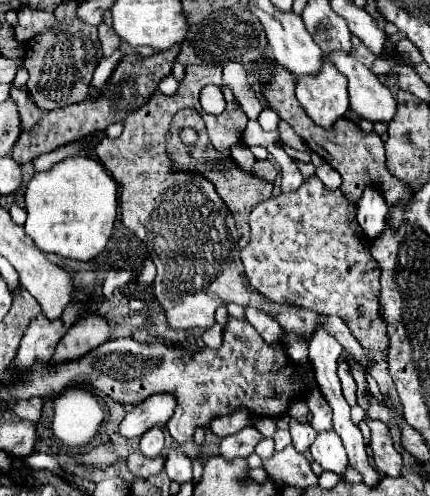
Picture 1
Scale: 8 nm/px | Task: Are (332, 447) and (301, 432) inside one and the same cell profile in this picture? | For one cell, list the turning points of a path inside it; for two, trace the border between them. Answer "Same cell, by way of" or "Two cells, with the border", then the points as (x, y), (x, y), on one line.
Two cells, with the border (308, 454), (310, 452), (311, 445), (315, 442), (317, 432)

